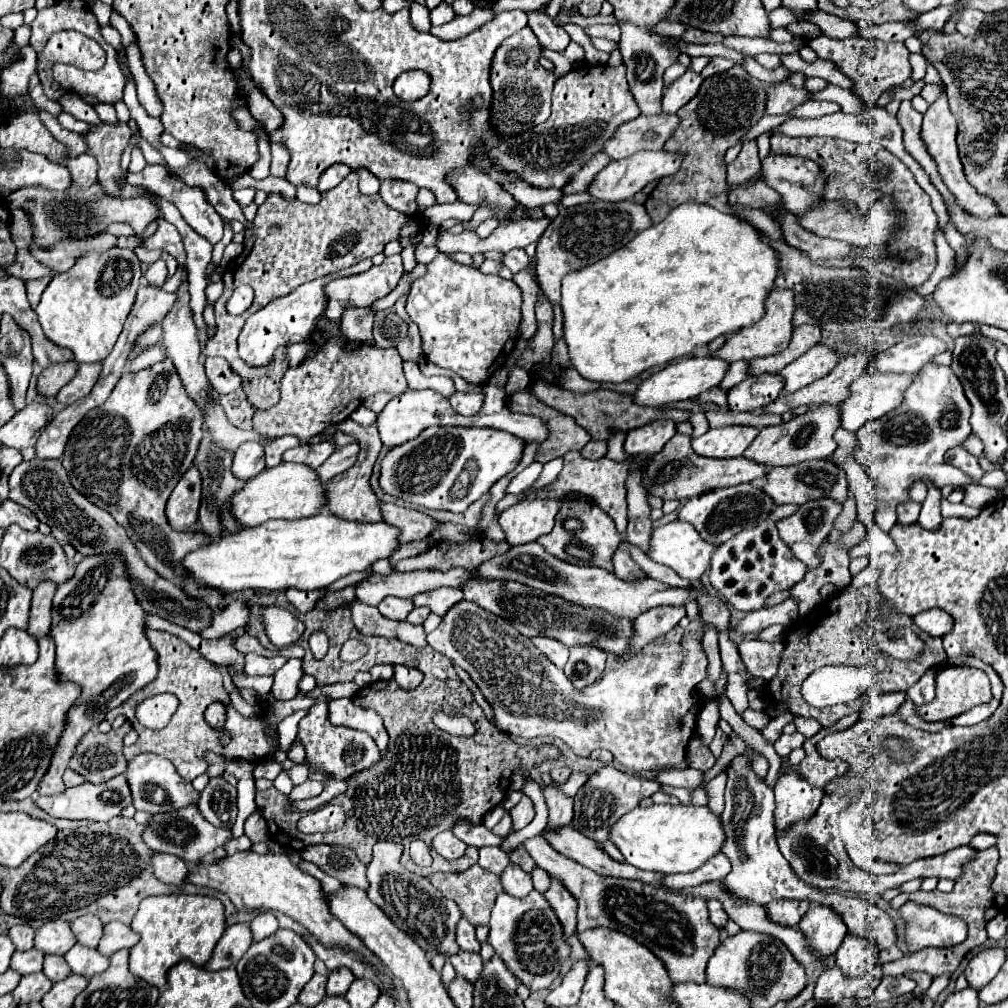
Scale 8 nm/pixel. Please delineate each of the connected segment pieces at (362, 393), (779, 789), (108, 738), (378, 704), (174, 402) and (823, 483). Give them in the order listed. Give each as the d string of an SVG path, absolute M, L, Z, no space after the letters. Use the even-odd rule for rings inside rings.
M319 319L313 331L315 351L297 369L287 369L281 379L281 399L275 407L267 411L255 411L253 429L269 437L295 435L301 441L307 441L325 429L347 419L369 395L375 393L393 393L401 395L407 389L407 379L403 375L397 349L379 349L375 345L359 343L355 349L349 343L339 339L339 325Z
M791 765L781 767L781 777L775 787L775 827L779 831L791 829L795 823L809 819L821 805L823 791L801 779Z
M126 721L119 729L109 733L89 731L69 761L69 769L83 775L89 783L105 783L111 777L121 775L127 769L127 759L121 753L123 737L132 728L131 723Z
M341 605L329 611L311 609L309 613L299 613L299 617L307 627L303 637L309 637L317 629L323 629L329 635L329 653L321 661L313 659L309 647L305 645L303 673L313 675L317 687L341 683L343 679L353 679L357 671L369 671L373 665L380 663L415 667L423 671L425 679L413 691L405 691L397 687L395 681L379 681L367 685L355 695L355 703L359 707L375 709L381 715L389 733L389 749L381 757L381 761L377 761L377 765L371 765L369 769L351 775L347 779L347 791L333 799L333 803L341 805L345 811L345 825L331 833L303 835L297 831L297 813L283 813L283 801L287 801L287 797L277 789L269 787L265 791L255 793L257 809L267 821L269 839L279 843L281 847L295 849L295 851L301 851L313 843L341 845L351 849L365 865L371 861L371 847L377 841L397 841L405 847L401 857L403 867L425 877L437 871L459 873L475 865L479 859L477 857L479 847L467 847L465 857L455 861L445 861L441 855L433 851L431 847L433 837L445 829L451 829L459 819L469 821L471 825L481 825L485 813L503 801L513 771L517 767L531 771L545 759L557 759L559 757L557 747L553 745L517 747L517 743L511 741L509 735L499 733L493 727L493 723L483 715L481 707L473 701L473 695L467 689L467 685L457 679L457 673L449 657L433 651L431 647L417 649L413 645L405 645L399 639L361 635L351 621L349 605ZM353 637L361 639L369 647L369 653L355 663L343 663L339 659L341 645ZM437 709L445 709L447 713L461 713L469 717L477 729L475 737L457 739L437 729L431 719L433 711ZM413 839L421 839L431 847L431 857L433 857L431 867L417 867L415 863L409 863L409 843Z
M167 357L149 369L123 373L111 397L75 425L61 461L71 485L113 515L151 569L181 585L193 597L209 603L219 613L223 595L217 589L199 587L181 569L185 553L211 539L199 531L177 533L165 519L165 503L177 481L193 465L197 445L203 437L201 417L199 405L185 393L177 369Z
M803 461L801 465L793 467L773 467L765 475L767 483L763 491L773 499L775 505L801 505L809 499L821 499L821 497L831 497L835 501L845 501L847 499L847 481L845 481L845 471L831 463L831 461Z

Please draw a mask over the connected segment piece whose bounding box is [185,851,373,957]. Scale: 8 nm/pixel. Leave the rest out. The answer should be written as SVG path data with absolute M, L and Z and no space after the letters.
M243 851L237 855L227 855L213 863L199 861L199 865L193 871L189 871L189 877L185 881L227 893L231 903L239 911L247 911L247 909L249 911L279 911L295 919L297 923L301 923L311 935L315 935L327 947L337 945L343 949L351 949L355 953L363 951L363 955L373 957L373 953L369 953L361 945L361 941L357 941L357 937L353 937L353 933L349 933L349 929L345 929L345 925L341 925L341 921L337 921L337 917L329 913L327 901L321 893L323 891L321 883L315 877L303 873L297 865L293 865L287 855L279 855L279 853L259 855L253 851Z

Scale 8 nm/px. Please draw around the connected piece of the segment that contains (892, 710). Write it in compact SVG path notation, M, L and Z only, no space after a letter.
M899 691L899 693L883 693L877 695L869 701L867 709L861 713L863 719L873 719L873 717L883 717L883 715L895 715L897 709L905 703L907 693Z

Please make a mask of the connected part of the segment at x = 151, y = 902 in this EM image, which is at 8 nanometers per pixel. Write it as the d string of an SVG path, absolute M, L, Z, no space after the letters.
M157 895L141 901L131 927L141 935L141 941L131 949L131 973L157 989L163 989L167 971L179 961L189 959L197 967L203 967L209 961L225 931L225 909L219 899L207 895Z

